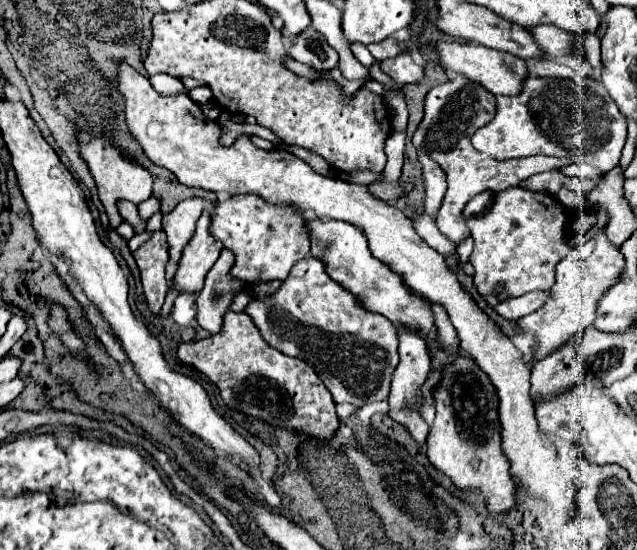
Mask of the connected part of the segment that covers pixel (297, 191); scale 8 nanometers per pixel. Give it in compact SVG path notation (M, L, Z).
M122 63L118 69L118 79L120 79L120 93L126 101L126 121L128 121L128 129L132 133L132 137L142 145L144 153L148 155L148 159L152 159L152 163L162 165L166 169L170 169L180 183L190 185L190 187L202 187L202 189L210 189L210 191L226 191L230 195L240 195L240 193L254 193L260 195L264 199L268 199L270 203L276 205L296 205L298 209L302 209L306 215L310 217L318 217L318 219L338 219L338 221L348 221L352 225L358 225L360 229L364 229L364 233L368 235L370 241L370 249L374 253L374 257L378 257L380 261L388 263L388 267L402 275L402 279L416 289L418 293L426 295L430 299L430 303L436 303L440 307L444 307L444 311L448 313L456 335L460 339L460 347L472 355L476 359L476 363L480 365L480 369L490 377L492 385L496 387L496 395L500 399L500 427L502 427L502 447L506 457L510 459L510 475L520 481L530 493L536 493L540 497L544 497L548 503L552 503L556 509L564 509L566 515L572 513L574 509L574 489L570 485L564 485L564 491L556 489L556 481L550 475L550 469L554 465L556 459L556 449L554 449L554 435L550 433L542 433L538 429L538 419L534 413L534 405L530 399L530 367L524 361L524 355L512 345L512 341L502 333L502 329L478 307L478 301L462 287L458 273L452 271L446 265L444 255L440 255L436 249L432 249L416 231L412 221L400 211L390 207L388 203L380 203L380 199L372 197L368 193L366 185L356 185L356 183L348 183L342 179L334 179L334 177L326 177L316 173L308 163L304 163L302 159L298 159L296 155L288 153L288 151L264 151L258 149L246 135L240 135L236 139L234 145L230 147L222 147L220 145L220 135L222 129L216 121L208 119L200 107L188 97L188 95L170 95L164 97L160 95L152 83L142 77L140 73L136 73L130 65Z

